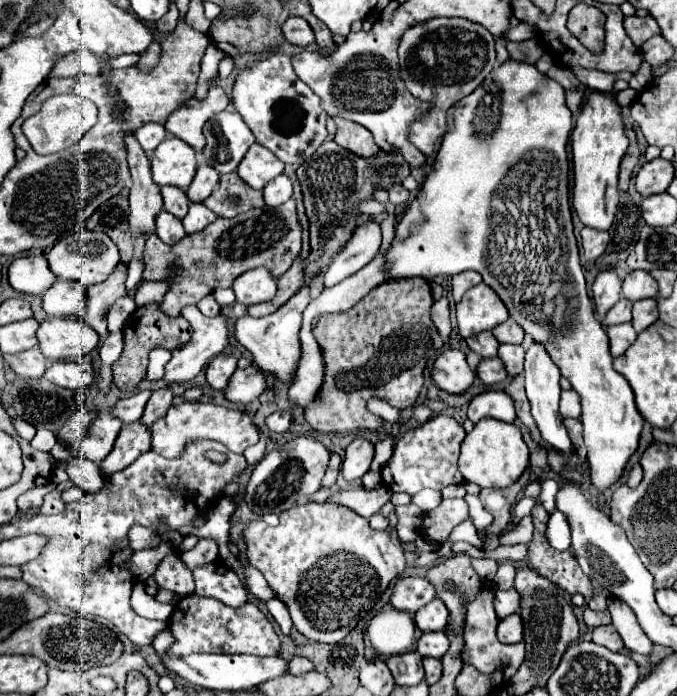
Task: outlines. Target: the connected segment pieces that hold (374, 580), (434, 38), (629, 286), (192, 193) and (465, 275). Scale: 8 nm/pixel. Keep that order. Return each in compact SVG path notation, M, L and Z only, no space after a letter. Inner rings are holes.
M298 503L280 513L278 527L270 527L264 521L252 521L244 531L244 539L250 565L264 575L270 589L290 609L294 627L310 641L320 643L342 641L366 611L376 605L388 583L398 577L406 565L402 547L392 543L388 531L370 529L368 519L338 503Z
M428 19L402 35L400 47L400 73L408 91L416 99L426 99L432 103L432 111L424 115L422 121L412 125L410 141L428 157L436 149L436 141L448 131L446 111L470 95L492 71L496 61L494 35L480 23L468 19Z
M632 271L622 283L622 293L630 301L658 297L658 285L648 271Z
M200 165L190 187L188 187L188 197L190 201L202 203L206 197L210 197L212 189L218 185L218 173L216 169L208 167L208 165Z
M462 271L462 273L454 275L454 277L452 277L452 295L454 295L454 301L458 303L458 301L462 299L462 295L464 295L470 287L474 287L474 285L478 285L478 283L482 283L482 277L480 277L476 271Z

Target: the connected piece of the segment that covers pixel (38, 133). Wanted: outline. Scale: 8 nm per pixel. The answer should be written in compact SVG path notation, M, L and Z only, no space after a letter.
M54 95L44 101L40 111L34 117L24 121L24 135L36 153L42 155L58 153L60 149L68 149L76 145L96 123L97 109L98 107L84 95Z

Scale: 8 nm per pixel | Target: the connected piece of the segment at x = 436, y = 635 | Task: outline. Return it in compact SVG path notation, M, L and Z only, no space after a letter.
M434 631L434 633L422 633L418 639L418 653L424 657L436 657L440 659L450 647L450 641L444 631Z

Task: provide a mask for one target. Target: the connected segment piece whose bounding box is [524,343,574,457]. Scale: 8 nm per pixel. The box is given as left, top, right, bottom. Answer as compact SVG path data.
M534 343L528 351L526 351L526 365L524 365L524 377L526 377L526 395L530 399L532 405L532 417L538 425L540 437L552 447L556 449L560 455L570 457L574 455L574 445L568 437L568 431L564 429L562 423L562 415L558 411L558 403L560 403L560 371L556 369L556 365L552 365L552 359L548 357L548 353L544 351L544 347L540 343Z

